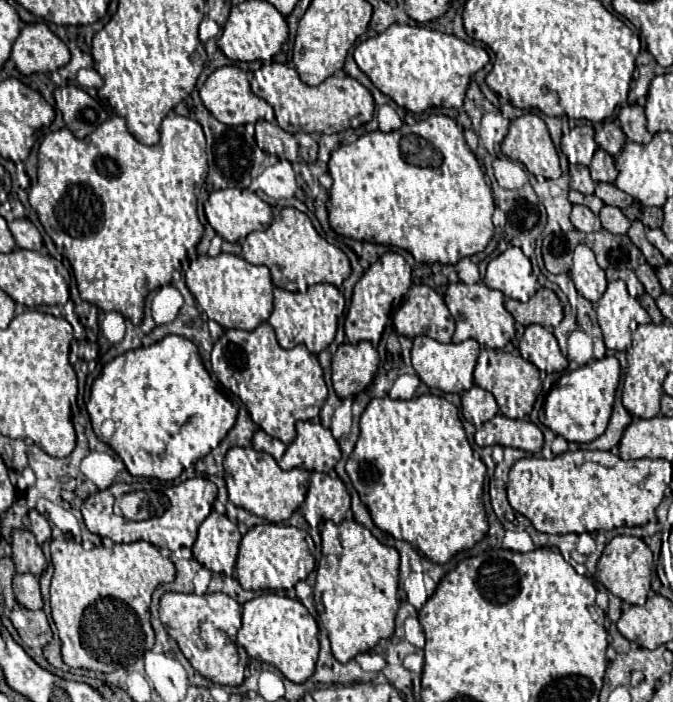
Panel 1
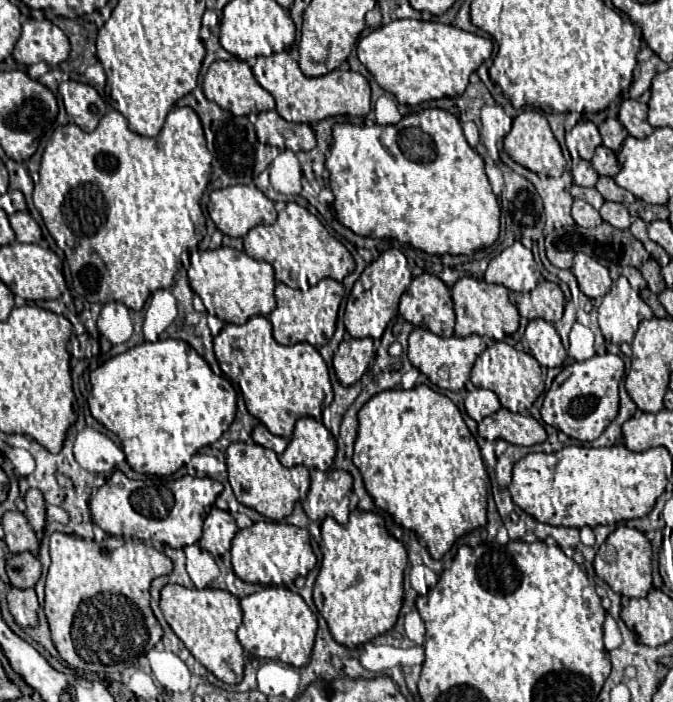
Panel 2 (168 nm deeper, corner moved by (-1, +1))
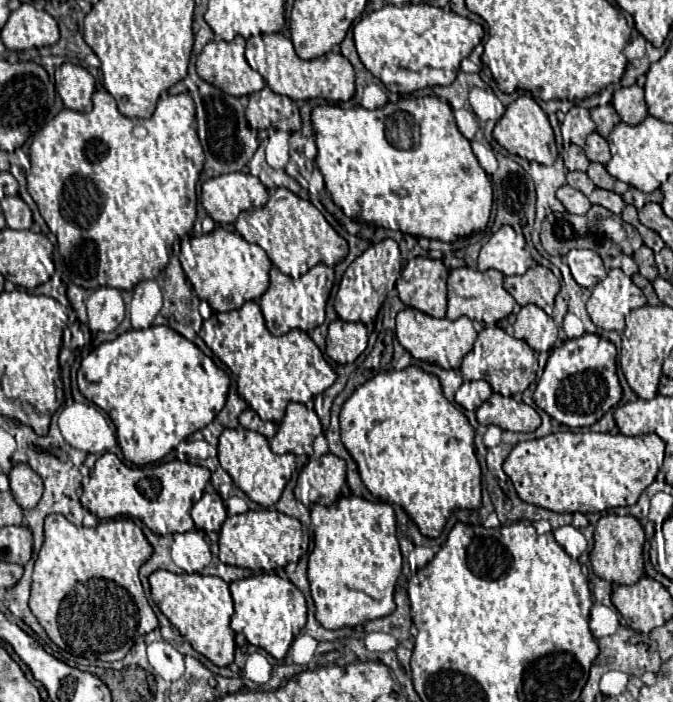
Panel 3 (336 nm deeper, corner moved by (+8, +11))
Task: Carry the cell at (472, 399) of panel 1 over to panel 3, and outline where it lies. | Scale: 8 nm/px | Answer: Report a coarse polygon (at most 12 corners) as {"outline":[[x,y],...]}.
{"outline":[[486,380],[464,381],[456,402],[474,412],[492,396]]}

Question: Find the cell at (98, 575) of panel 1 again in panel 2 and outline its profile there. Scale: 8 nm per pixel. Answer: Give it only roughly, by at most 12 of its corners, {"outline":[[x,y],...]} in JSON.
{"outline":[[51,534],[45,616],[61,658],[111,674],[161,638],[139,540]]}

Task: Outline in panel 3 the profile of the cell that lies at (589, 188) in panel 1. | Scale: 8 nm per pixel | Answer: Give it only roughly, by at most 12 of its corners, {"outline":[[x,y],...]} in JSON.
{"outline":[[578,146],[563,150],[564,165],[568,172],[586,172],[588,158]]}

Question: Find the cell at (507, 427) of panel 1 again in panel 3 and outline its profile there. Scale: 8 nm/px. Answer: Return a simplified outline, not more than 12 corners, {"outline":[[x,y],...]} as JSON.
{"outline":[[500,394],[476,410],[484,426],[534,432],[534,408]]}

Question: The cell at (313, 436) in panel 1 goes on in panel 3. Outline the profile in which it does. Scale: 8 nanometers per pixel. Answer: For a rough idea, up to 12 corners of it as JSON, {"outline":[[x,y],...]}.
{"outline":[[288,404],[274,454],[312,456],[312,442],[322,434],[314,410]]}

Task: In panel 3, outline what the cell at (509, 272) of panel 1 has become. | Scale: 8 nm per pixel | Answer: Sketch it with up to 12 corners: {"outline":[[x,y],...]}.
{"outline":[[502,226],[482,246],[478,270],[504,276],[535,265],[524,236]]}

